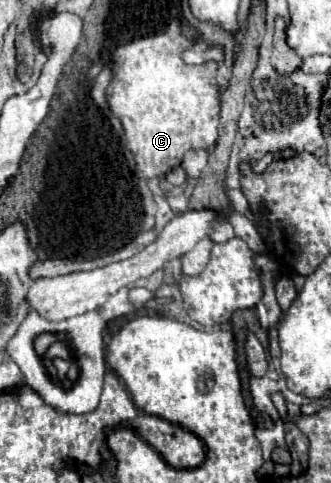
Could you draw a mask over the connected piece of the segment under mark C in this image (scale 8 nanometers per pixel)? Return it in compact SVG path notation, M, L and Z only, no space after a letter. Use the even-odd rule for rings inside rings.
M174 18L162 32L120 46L114 54L112 80L106 100L122 122L126 146L134 154L140 178L158 178L180 166L182 156L194 148L212 148L218 138L220 98L214 60L188 66L180 54L194 42L182 36L180 20Z

